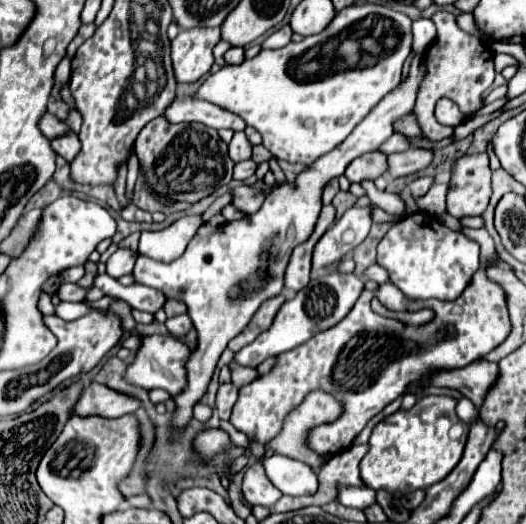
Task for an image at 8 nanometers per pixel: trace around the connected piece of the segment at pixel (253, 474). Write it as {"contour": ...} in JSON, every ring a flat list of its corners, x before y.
{"contour":[[258,462,248,466,248,470,244,472,242,492,250,504,260,504,264,508,272,508,282,496,282,492,274,488,274,484,270,484,270,480,264,474,262,464]]}

